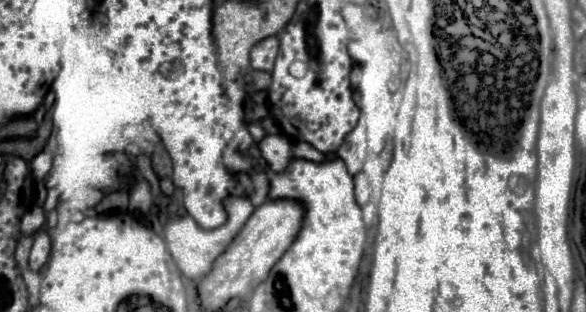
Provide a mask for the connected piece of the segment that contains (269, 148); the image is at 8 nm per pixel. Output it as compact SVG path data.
M278 133L278 135L266 135L260 141L258 147L260 147L262 157L268 163L270 171L274 171L274 173L286 171L288 165L292 163L292 159L294 159L292 145L290 145L290 141L282 133Z

